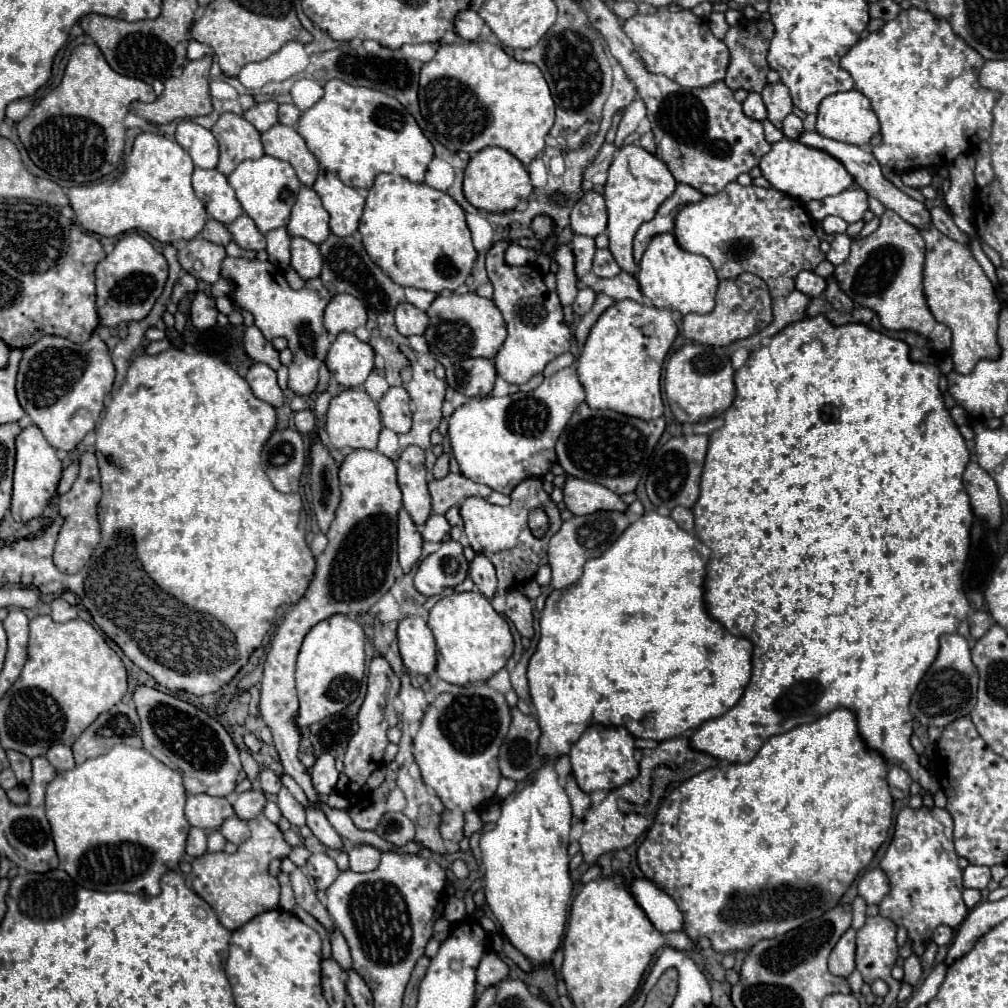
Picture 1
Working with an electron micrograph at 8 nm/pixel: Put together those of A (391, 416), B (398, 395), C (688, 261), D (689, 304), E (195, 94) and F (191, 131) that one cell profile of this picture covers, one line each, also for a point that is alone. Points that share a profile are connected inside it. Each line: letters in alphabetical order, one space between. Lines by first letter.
A B
C D
E
F

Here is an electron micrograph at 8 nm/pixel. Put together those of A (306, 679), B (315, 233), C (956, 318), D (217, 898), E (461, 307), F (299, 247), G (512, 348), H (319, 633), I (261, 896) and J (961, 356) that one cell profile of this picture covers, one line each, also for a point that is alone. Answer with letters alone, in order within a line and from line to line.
A H
B
C J
D I
E
F
G

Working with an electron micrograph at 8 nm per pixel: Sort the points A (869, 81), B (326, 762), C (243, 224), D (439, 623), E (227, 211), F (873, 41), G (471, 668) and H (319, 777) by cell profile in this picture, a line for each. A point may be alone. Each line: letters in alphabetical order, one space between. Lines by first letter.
A F
B H
C
D G
E

